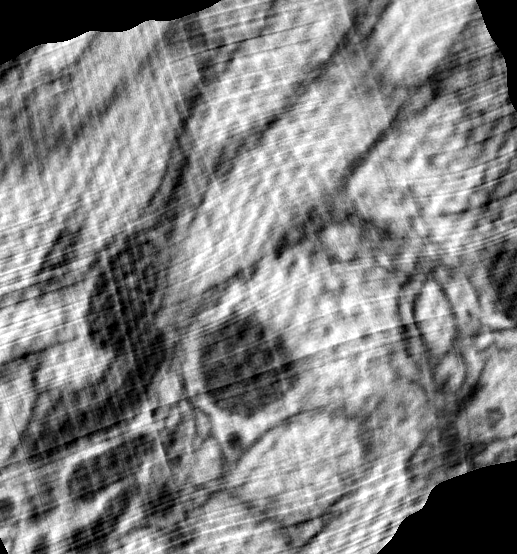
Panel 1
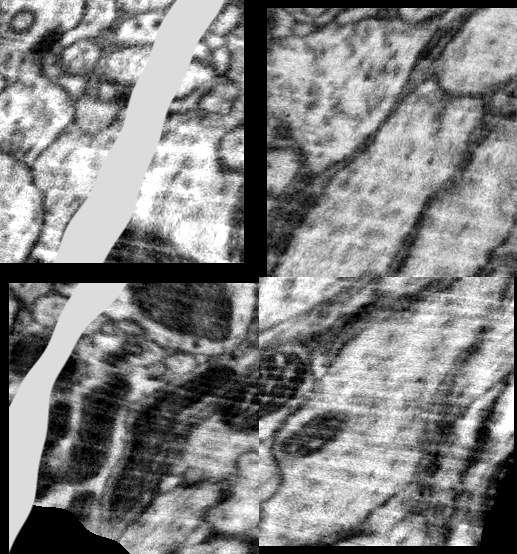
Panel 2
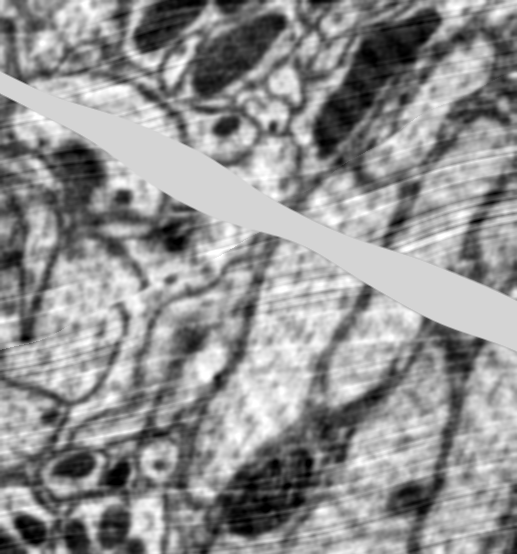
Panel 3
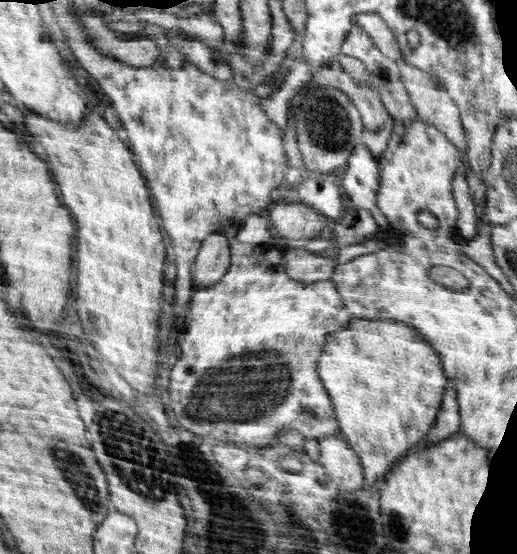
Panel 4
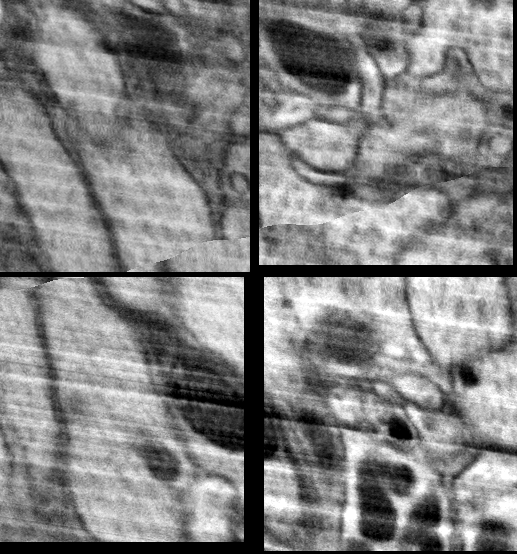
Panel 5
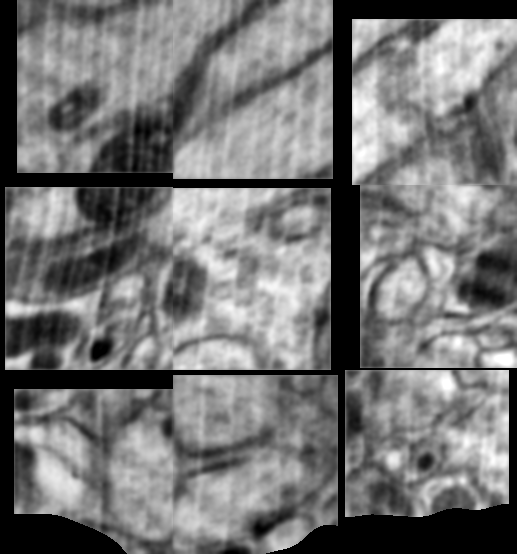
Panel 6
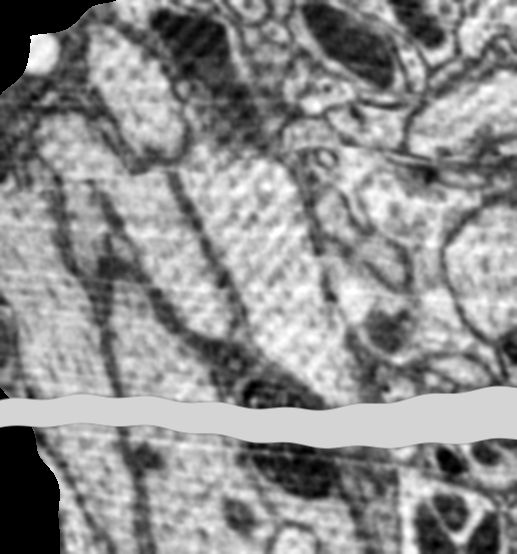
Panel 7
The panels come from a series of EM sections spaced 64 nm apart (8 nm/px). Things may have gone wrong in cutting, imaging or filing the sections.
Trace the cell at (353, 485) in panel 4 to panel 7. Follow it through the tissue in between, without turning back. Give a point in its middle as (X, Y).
(463, 371)

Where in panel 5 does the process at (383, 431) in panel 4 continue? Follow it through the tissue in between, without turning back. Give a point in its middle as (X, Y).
(458, 290)

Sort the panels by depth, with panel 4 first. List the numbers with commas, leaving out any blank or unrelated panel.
4, 2, 1, 6, 5, 7, 3

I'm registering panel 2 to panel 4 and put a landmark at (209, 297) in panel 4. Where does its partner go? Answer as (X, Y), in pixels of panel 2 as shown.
(221, 178)

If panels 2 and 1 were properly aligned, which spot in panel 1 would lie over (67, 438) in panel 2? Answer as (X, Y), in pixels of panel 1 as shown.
(101, 502)

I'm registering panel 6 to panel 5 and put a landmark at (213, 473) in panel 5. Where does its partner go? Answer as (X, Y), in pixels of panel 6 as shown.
(63, 161)

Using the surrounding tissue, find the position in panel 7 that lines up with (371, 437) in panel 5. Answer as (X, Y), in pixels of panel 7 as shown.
(424, 472)

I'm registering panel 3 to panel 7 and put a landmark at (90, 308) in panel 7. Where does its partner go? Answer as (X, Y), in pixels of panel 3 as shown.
(478, 364)

